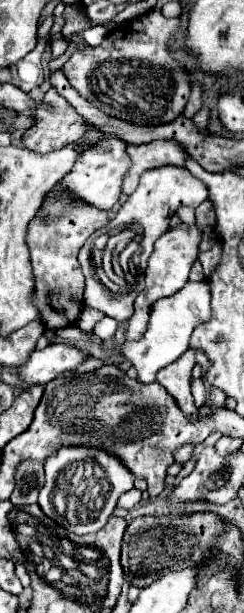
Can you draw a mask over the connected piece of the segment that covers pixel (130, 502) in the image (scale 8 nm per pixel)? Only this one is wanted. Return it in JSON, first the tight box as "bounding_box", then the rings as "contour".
{"bounding_box":[118,488,142,510],"contour":[[[132,488],[130,492],[122,494],[122,498],[118,500],[118,506],[124,508],[124,510],[130,510],[130,508],[134,508],[140,502],[140,498],[142,498],[142,492],[136,490],[136,488]]]}

